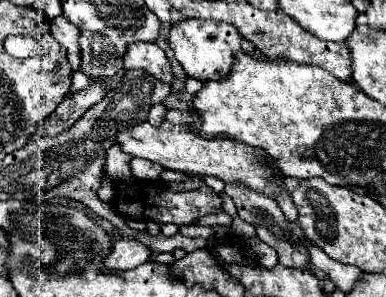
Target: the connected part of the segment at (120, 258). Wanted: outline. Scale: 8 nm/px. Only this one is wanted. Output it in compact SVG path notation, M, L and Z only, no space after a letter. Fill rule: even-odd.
M127 237L113 239L113 251L105 259L105 267L109 269L133 269L151 259L151 249L143 243Z

